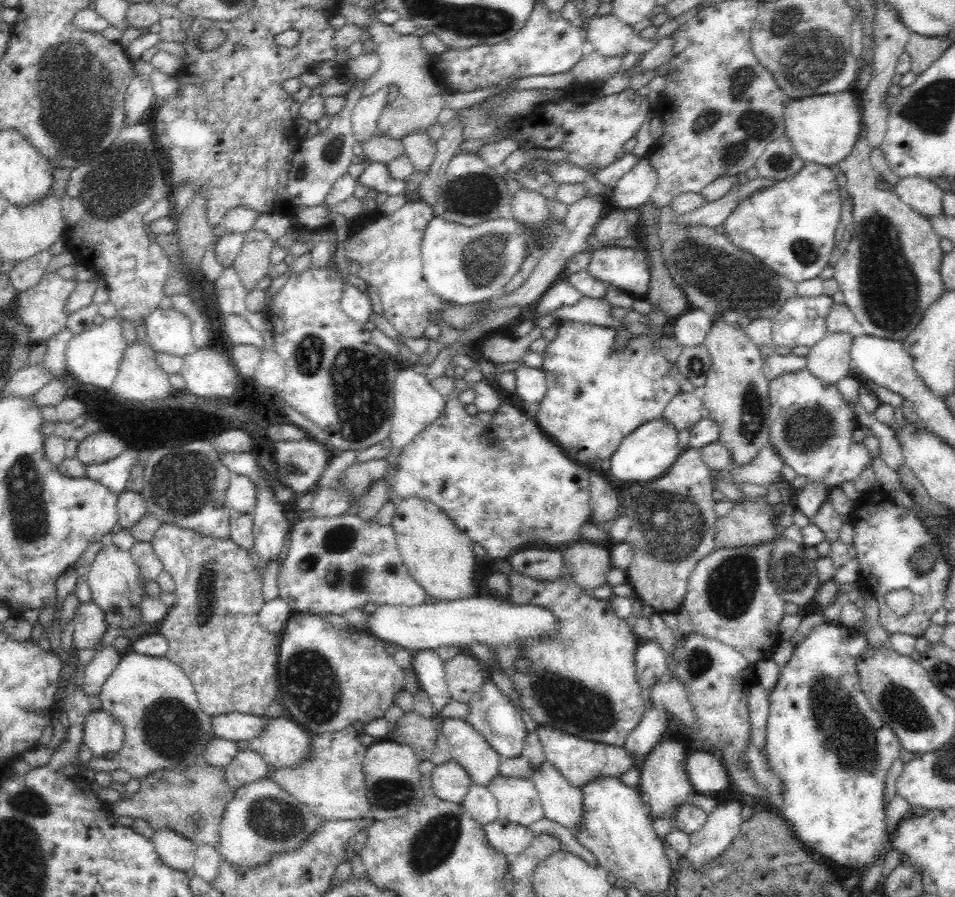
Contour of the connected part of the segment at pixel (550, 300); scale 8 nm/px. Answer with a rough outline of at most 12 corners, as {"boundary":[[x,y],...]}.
{"boundary":[[565,279],[552,284],[538,299],[528,319],[540,318],[578,302],[581,294]]}

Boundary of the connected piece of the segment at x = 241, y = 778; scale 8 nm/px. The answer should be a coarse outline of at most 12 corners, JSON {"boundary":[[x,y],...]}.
{"boundary":[[252,749],[238,751],[224,767],[234,789],[268,775]]}

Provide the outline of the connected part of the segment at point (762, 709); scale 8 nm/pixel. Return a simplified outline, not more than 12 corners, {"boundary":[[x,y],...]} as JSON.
{"boundary":[[754,685],[747,694],[750,739],[763,750],[769,694]]}

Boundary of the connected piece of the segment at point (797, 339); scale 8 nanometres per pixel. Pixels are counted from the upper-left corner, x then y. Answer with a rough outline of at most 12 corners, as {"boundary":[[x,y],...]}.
{"boundary":[[830,296],[789,298],[771,318],[775,346],[814,346]]}

